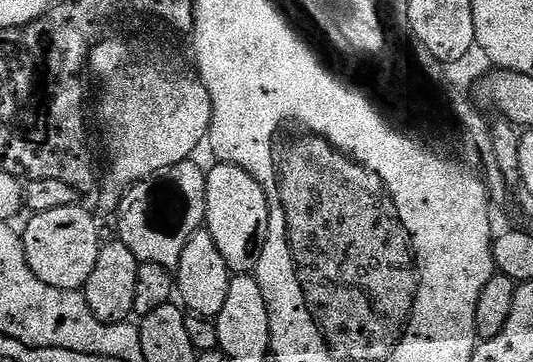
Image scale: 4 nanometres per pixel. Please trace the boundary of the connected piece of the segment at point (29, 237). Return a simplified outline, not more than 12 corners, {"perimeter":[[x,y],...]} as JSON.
{"perimeter":[[83,205],[32,214],[29,269],[57,289],[86,288],[99,227]]}

